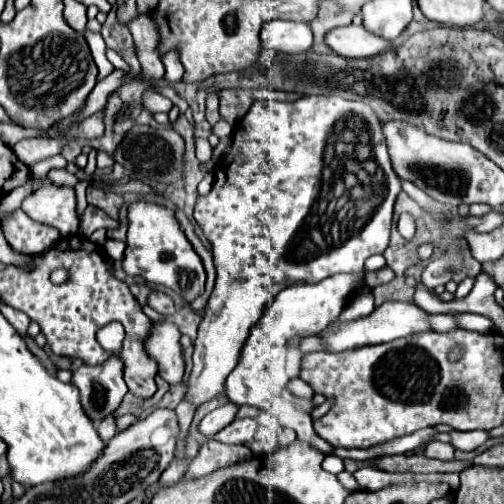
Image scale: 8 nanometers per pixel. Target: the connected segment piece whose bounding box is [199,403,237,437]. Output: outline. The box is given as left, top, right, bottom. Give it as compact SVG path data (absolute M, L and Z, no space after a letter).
M229 403L229 405L223 405L215 411L211 411L209 415L205 415L199 423L199 433L211 437L215 433L219 433L223 427L227 427L233 419L235 419L235 413L237 413L237 405Z

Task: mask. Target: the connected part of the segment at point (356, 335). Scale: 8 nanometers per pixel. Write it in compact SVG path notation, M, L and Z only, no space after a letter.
M385 301L371 315L361 317L361 319L355 319L355 321L341 323L335 331L331 331L325 337L321 337L321 341L325 343L327 351L341 353L341 351L349 351L349 349L357 349L357 347L365 347L365 345L389 343L393 339L407 337L407 335L419 333L419 331L429 331L429 329L431 327L427 323L427 313L423 309L419 309L417 305L403 303L403 301Z

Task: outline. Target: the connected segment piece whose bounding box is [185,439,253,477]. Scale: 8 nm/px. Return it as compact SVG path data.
M209 439L199 449L197 457L189 463L185 477L201 477L201 475L211 473L217 467L225 467L249 457L253 457L253 453L245 445L223 445L217 439Z

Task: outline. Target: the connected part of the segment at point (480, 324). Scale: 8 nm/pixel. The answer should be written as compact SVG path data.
M451 313L461 329L471 329L471 331L483 331L487 333L487 327L493 327L491 319L475 313Z

